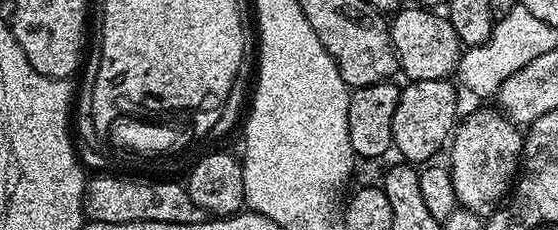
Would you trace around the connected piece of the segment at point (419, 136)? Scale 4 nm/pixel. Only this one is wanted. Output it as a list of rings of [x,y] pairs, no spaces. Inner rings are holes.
[[[440,77],[439,79],[423,79],[409,81],[402,88],[399,95],[399,107],[395,107],[395,120],[391,122],[393,149],[401,152],[406,162],[429,163],[441,148],[446,148],[455,126],[457,117],[457,89],[452,80]],[[457,88],[457,89],[456,89]],[[445,145],[445,146],[444,146]]]

